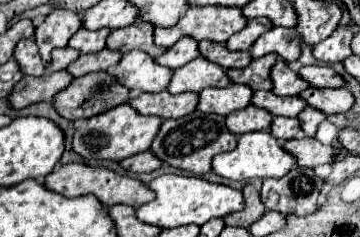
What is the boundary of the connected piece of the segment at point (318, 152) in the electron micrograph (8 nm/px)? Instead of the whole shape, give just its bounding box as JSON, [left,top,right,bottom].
[283,137,337,169]

